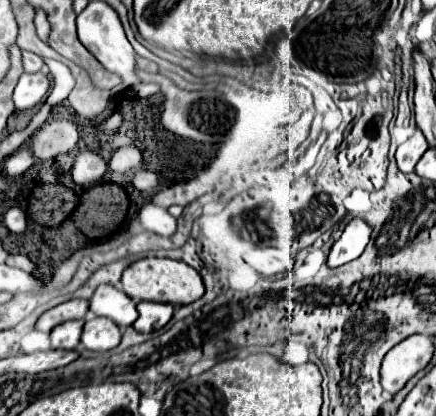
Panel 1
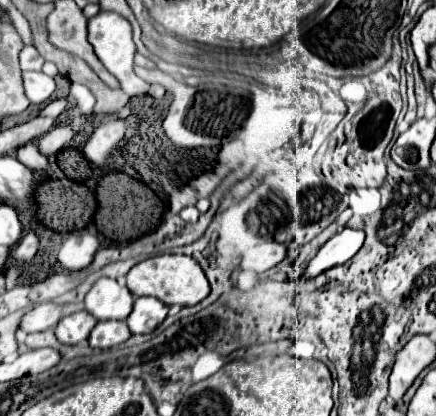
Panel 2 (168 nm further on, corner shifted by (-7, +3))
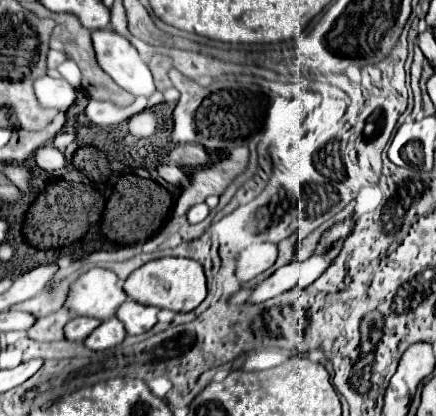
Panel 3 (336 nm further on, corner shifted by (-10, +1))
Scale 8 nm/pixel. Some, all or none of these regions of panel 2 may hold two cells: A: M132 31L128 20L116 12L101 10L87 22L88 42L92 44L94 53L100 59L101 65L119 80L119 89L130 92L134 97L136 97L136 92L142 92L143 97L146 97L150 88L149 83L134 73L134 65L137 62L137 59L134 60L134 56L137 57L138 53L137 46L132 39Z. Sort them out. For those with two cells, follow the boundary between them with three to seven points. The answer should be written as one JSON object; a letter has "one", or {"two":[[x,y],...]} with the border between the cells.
{"A":"one"}

